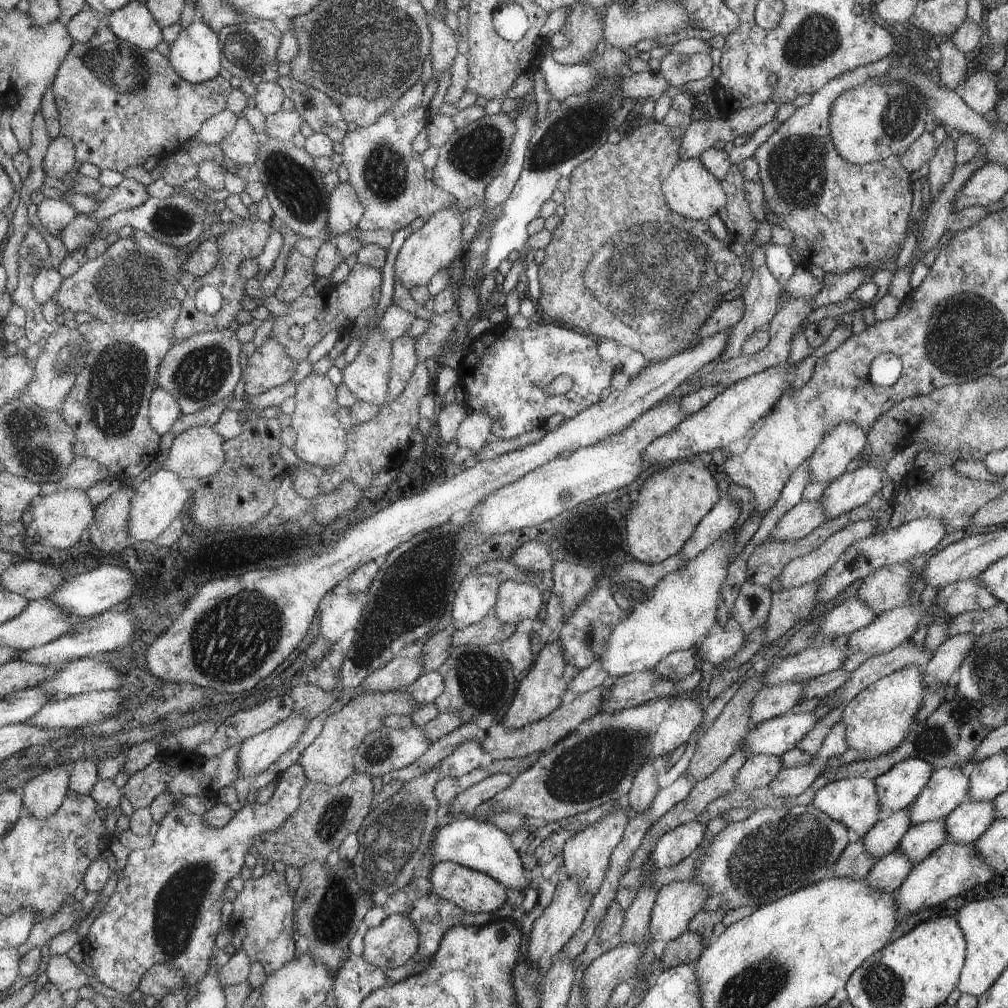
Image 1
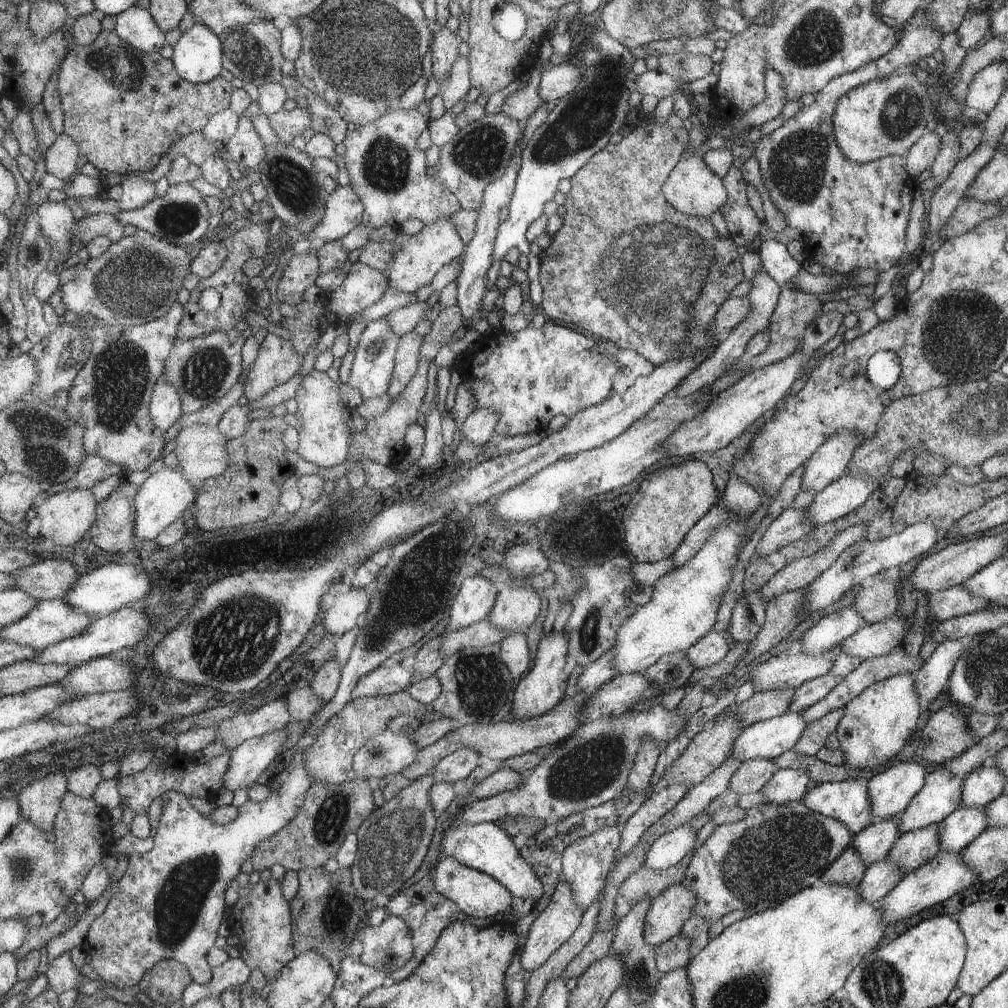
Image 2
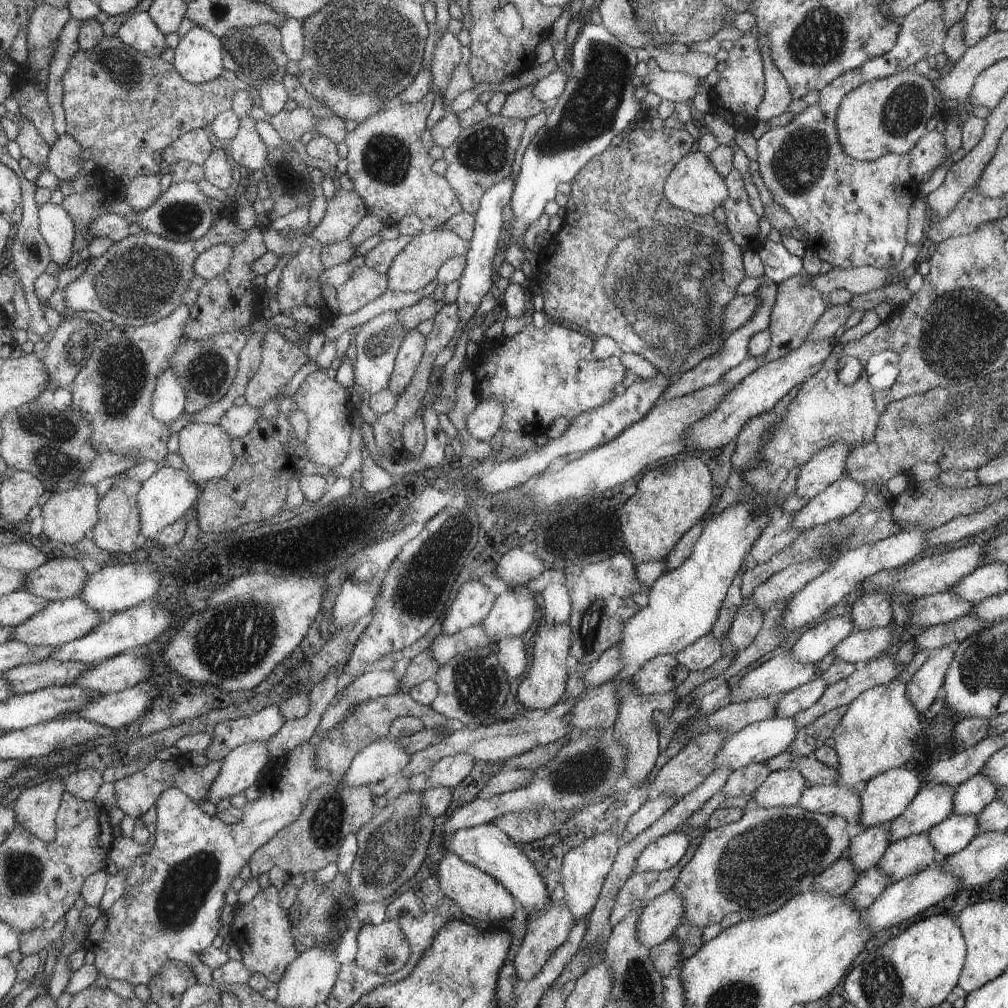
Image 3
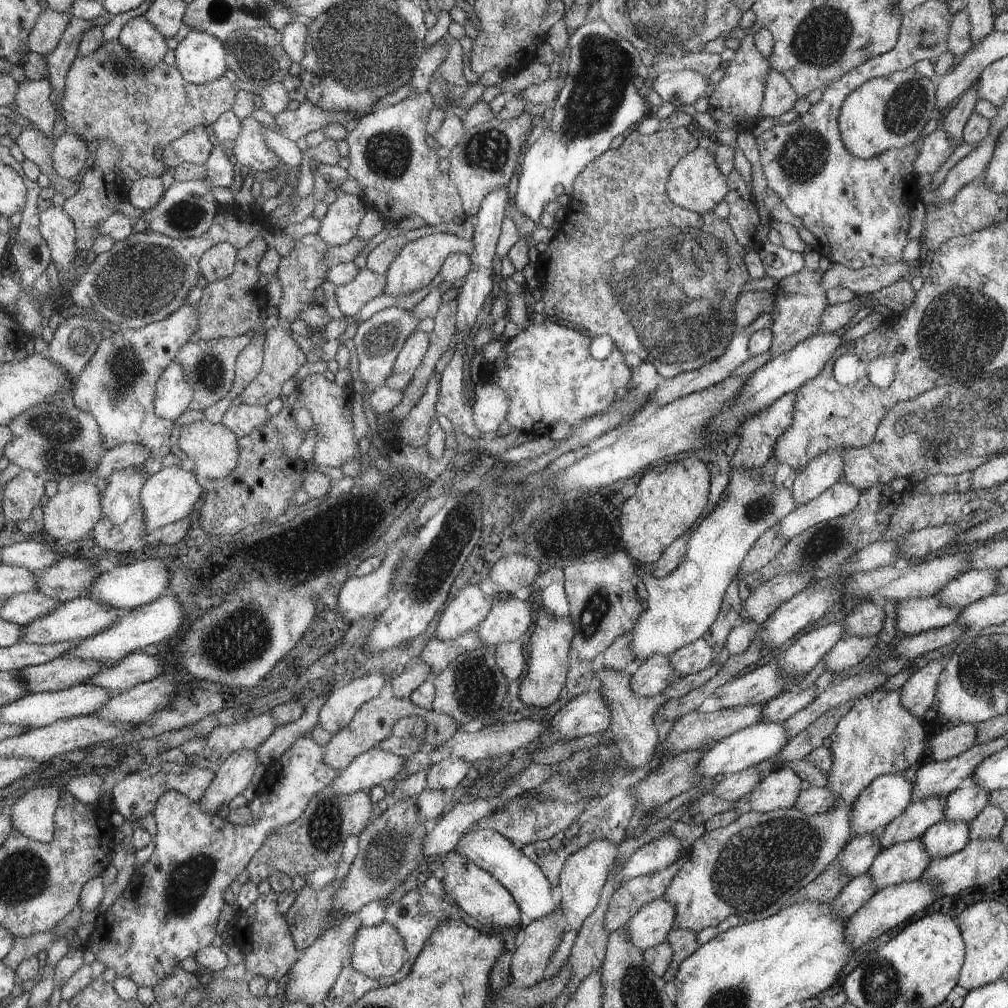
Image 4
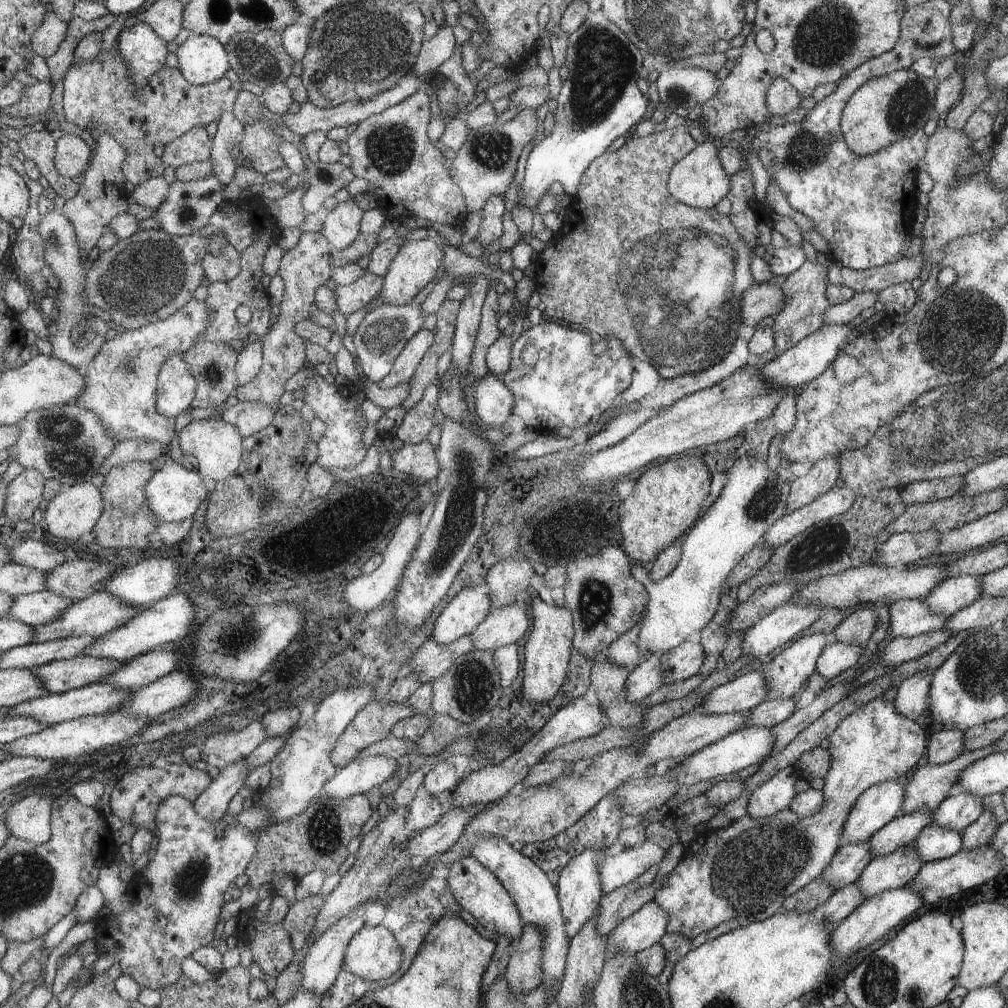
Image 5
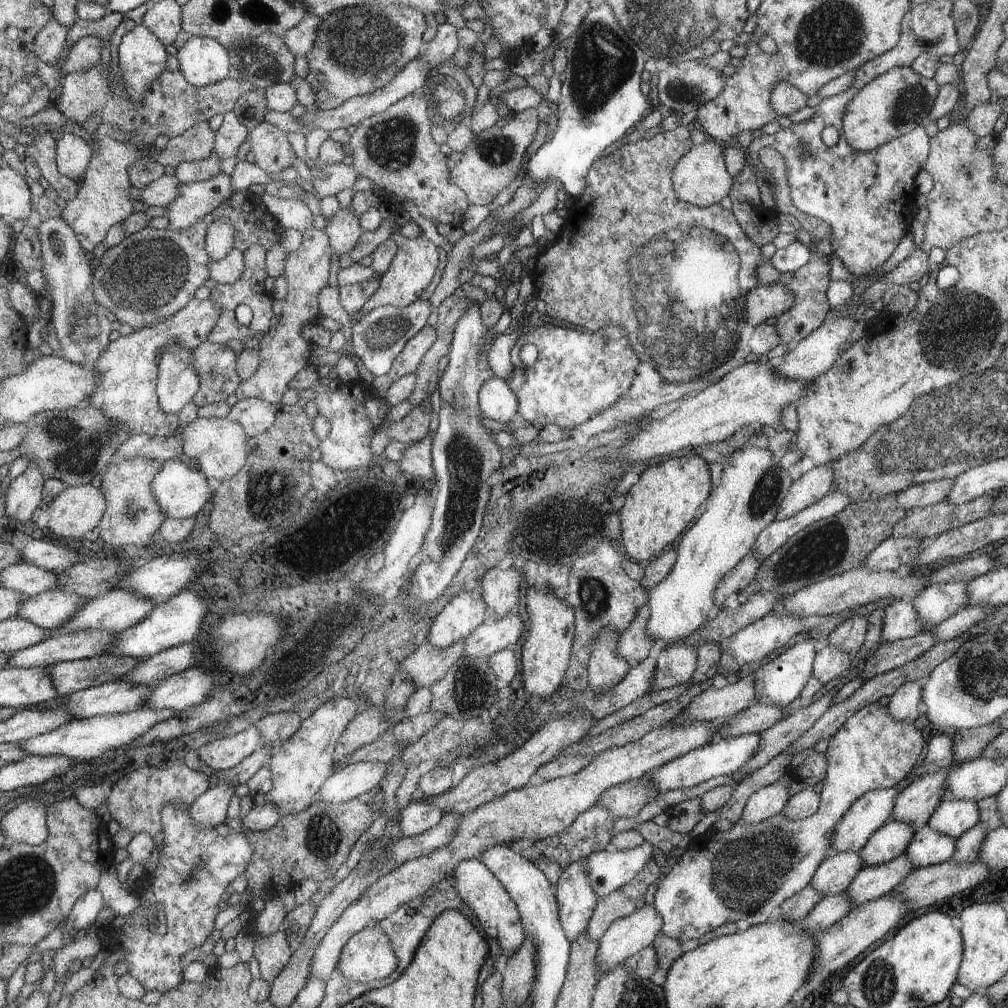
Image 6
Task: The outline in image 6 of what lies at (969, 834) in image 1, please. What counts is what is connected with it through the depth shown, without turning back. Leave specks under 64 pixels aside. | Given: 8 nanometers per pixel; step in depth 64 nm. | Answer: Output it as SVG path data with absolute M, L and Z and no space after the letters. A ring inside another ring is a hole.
M926 825L915 832L912 842L905 848L905 855L914 868L928 868L949 861L956 850L954 837L944 836Z

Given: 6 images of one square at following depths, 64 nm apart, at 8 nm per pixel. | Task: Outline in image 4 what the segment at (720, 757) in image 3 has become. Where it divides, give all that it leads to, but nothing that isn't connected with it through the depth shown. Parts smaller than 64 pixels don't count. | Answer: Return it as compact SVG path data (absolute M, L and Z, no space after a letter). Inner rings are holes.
M756 722L708 748L707 754L698 766L698 774L704 778L746 771L749 767L756 767L761 761L770 760L778 755L787 743L789 743L789 735L783 723Z

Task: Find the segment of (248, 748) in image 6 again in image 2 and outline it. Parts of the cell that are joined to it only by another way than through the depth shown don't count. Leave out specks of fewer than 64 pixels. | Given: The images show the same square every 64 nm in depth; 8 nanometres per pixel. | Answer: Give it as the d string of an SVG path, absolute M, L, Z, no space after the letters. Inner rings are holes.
M287 698L274 700L256 712L239 713L234 718L225 719L216 729L214 742L208 744L202 754L206 760L211 760L226 751L234 751L246 740L284 729L290 722Z

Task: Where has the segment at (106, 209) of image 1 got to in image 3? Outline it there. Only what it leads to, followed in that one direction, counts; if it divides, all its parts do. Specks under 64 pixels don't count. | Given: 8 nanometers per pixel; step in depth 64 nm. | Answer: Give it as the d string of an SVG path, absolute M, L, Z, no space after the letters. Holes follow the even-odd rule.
M158 175L130 179L130 183L124 186L124 201L135 212L147 210L162 196L160 181Z

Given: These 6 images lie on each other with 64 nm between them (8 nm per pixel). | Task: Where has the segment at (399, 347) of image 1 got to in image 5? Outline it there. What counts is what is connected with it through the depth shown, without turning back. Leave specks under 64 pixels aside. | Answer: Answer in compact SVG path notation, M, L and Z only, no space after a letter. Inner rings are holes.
M421 329L411 340L408 340L408 343L394 362L392 370L378 383L378 386L382 389L392 389L410 382L422 358L424 358L428 348L433 343L433 332Z

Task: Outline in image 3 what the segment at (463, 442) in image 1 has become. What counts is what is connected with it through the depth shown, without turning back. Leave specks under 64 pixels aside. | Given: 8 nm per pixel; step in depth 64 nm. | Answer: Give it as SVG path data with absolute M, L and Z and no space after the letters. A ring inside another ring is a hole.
M495 399L480 401L476 409L468 416L467 430L476 441L490 441L500 434L503 422L503 407Z

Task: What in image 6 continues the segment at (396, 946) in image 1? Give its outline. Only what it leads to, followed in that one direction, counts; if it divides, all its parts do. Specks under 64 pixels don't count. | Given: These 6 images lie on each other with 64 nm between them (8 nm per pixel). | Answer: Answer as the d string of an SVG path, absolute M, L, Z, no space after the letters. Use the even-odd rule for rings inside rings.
M378 926L359 931L345 945L337 967L344 977L363 984L386 979L398 968L392 942Z

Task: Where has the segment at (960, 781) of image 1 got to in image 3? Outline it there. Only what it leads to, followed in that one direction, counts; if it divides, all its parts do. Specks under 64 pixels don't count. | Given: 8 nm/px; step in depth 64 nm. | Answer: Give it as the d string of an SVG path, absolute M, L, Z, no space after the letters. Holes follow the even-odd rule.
M928 781L917 797L890 823L891 842L930 830L954 813L955 787Z

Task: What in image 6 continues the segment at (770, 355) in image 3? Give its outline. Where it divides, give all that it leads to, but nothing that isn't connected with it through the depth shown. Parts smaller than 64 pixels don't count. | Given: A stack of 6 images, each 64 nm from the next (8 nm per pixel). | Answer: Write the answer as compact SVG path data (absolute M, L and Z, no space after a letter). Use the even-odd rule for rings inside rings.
M812 253L811 259L802 268L795 270L792 280L788 282L789 288L797 294L796 303L775 321L777 332L780 334L781 344L788 346L789 351L794 351L794 348L806 336L809 336L814 330L822 326L826 321L827 315L832 310L826 296L827 286L831 281L829 272L829 262L824 262L818 254Z

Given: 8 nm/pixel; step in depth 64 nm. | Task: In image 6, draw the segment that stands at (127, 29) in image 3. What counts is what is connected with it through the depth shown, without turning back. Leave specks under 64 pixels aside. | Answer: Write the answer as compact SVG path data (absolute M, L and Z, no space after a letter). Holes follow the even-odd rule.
M135 26L123 38L122 43L118 46L119 53L115 55L117 69L120 72L120 78L124 82L126 94L134 102L143 102L145 92L151 89L148 82L158 80L158 76L164 72L164 62L168 58L165 44L146 26Z

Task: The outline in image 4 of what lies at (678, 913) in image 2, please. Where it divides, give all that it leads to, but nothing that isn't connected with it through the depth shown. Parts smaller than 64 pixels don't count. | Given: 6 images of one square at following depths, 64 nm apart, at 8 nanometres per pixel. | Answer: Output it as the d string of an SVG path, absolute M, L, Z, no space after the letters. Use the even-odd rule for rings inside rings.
M663 897L646 904L624 927L628 930L631 944L646 952L650 948L666 941L666 936L675 928L676 906Z

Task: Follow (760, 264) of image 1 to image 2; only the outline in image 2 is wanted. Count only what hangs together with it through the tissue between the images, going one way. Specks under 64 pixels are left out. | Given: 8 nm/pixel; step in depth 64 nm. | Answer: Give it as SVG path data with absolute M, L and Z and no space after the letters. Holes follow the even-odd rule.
M762 267L760 272L755 272L752 281L752 289L747 298L752 304L750 308L749 316L745 317L745 320L742 320L741 324L737 325L737 328L734 328L730 335L713 350L713 354L704 361L698 367L693 369L692 373L689 373L679 386L676 386L676 389L672 391L674 395L677 395L679 398L690 397L694 395L697 391L700 391L704 387L713 384L719 377L726 372L726 370L739 360L746 353L746 348L750 338L753 338L756 334L767 331L768 326L770 325L770 318L776 310L776 306L779 300L779 295L781 292L781 286L776 280L773 280L767 273L766 270Z

